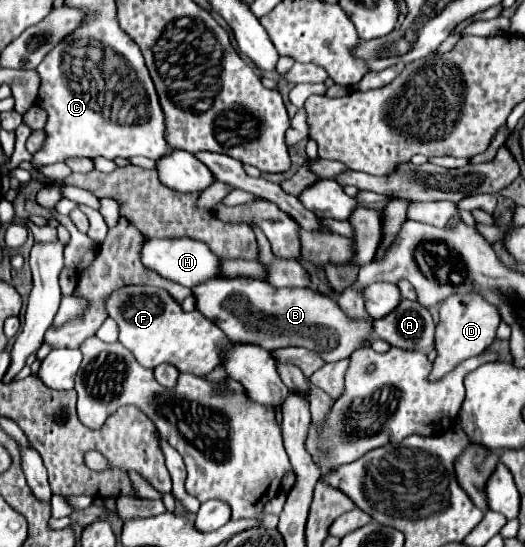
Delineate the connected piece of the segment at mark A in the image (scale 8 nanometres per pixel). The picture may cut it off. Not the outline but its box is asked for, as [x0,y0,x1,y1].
[373,300,435,352]

